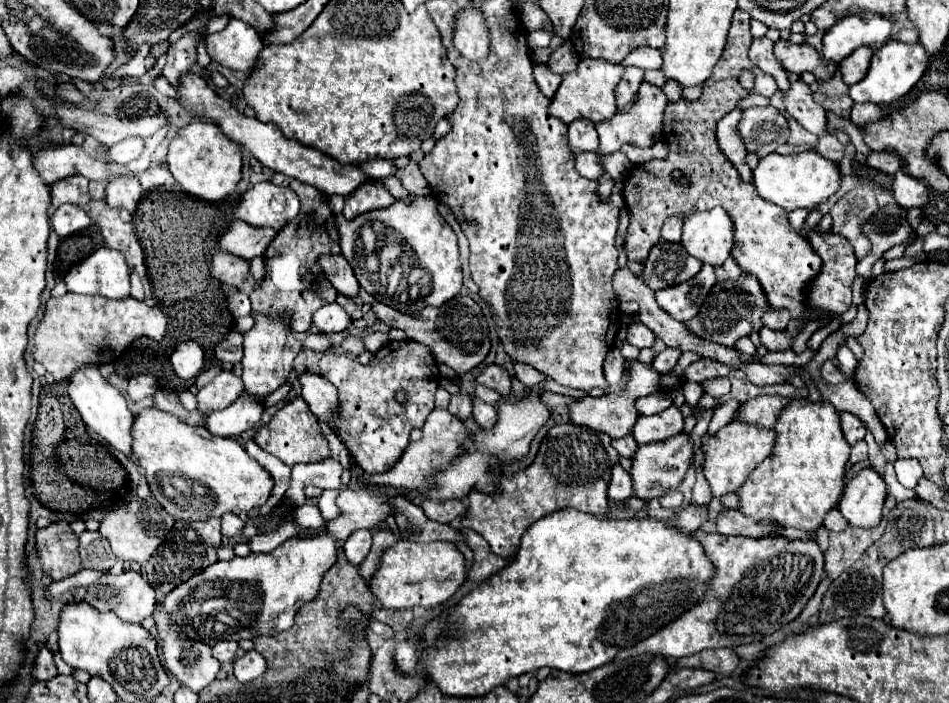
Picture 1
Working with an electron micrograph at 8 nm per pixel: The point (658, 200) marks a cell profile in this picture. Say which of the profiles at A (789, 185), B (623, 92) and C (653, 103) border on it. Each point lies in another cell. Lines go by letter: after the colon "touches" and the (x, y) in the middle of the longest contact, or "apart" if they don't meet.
A: touches (766, 200)
B: apart
C: touches (663, 118)

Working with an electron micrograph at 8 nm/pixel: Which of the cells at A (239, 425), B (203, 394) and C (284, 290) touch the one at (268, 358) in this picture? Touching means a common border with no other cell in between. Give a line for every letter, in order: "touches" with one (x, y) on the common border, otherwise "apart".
A: touches (253, 395)
B: touches (243, 383)
C: touches (279, 314)

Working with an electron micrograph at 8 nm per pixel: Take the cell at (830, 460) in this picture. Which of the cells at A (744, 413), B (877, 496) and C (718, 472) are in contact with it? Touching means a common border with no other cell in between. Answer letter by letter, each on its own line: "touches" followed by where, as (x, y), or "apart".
A: touches (781, 411)
B: touches (841, 495)
C: touches (762, 460)

